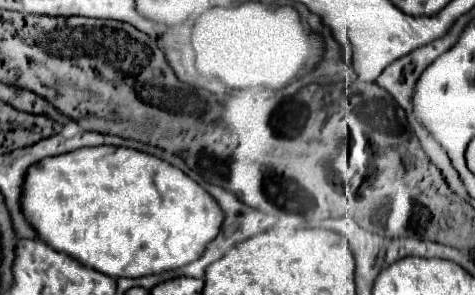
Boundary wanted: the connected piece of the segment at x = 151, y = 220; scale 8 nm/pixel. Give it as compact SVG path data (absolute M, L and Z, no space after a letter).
M116 146L78 148L74 152L66 152L66 156L52 156L50 160L42 160L42 164L34 164L34 168L30 168L30 172L26 172L26 184L22 184L22 212L26 212L26 220L36 230L36 236L42 238L44 242L48 242L54 250L66 252L68 256L74 256L74 260L80 260L88 268L94 268L94 270L104 272L106 276L114 276L114 278L122 278L122 276L140 278L140 276L160 274L160 272L190 264L190 262L198 260L198 256L202 256L206 244L216 238L220 224L222 224L222 210L216 204L216 200L202 186L198 186L192 178L188 178L182 170L174 168L172 164L168 164L156 156L150 156L150 154L132 150L132 148L116 148Z

